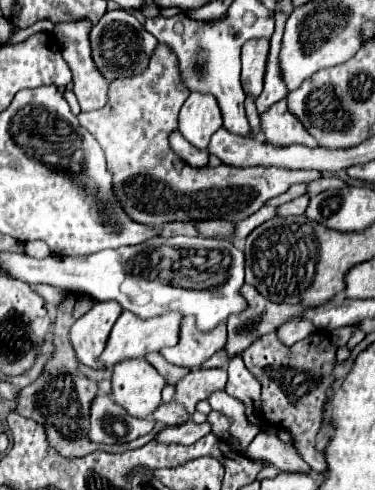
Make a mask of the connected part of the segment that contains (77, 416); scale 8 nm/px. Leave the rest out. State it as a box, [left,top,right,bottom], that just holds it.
[17,292,163,456]

